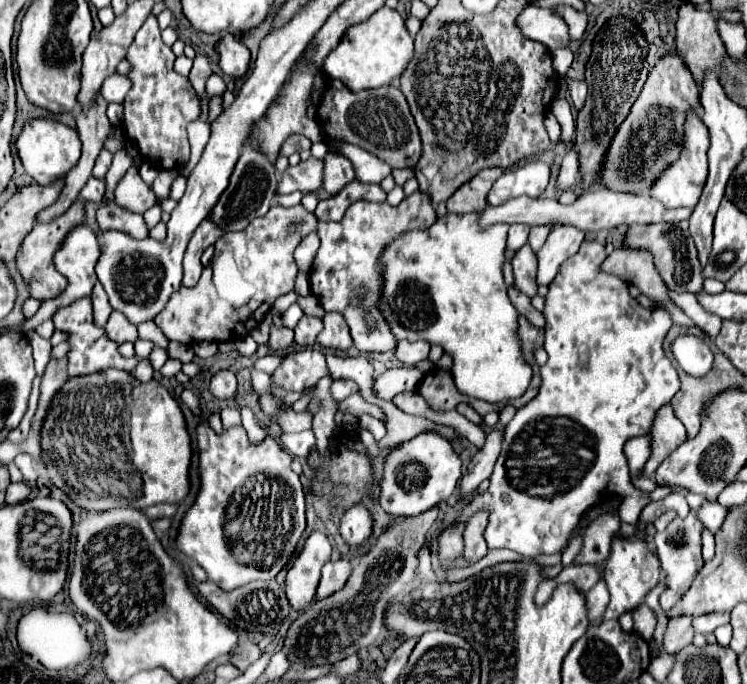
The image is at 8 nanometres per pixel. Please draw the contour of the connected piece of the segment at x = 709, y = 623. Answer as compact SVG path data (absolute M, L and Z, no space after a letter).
M718 612L695 617L693 620L693 628L695 632L703 632L709 634L713 632L717 626L723 626L729 622L729 614L727 612Z

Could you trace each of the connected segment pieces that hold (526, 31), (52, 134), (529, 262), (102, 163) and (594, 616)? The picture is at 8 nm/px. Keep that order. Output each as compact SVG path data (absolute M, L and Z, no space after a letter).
M523 8L523 12L517 18L517 28L523 32L523 36L545 44L549 50L569 44L567 24L549 8Z
M35 118L29 120L19 136L19 140L15 142L17 146L17 154L27 170L27 174L41 186L47 186L59 178L63 178L79 160L81 156L81 140L77 130L51 120L51 118Z
M525 244L513 258L513 274L515 274L515 286L527 294L535 296L537 294L537 284L535 284L535 252L531 250L529 244Z
M101 150L101 154L97 156L95 160L95 168L93 168L93 176L95 178L105 178L109 166L111 166L111 160L113 160L113 154L107 152L107 150Z
M599 580L599 584L595 584L595 588L591 588L587 592L587 608L589 608L589 620L597 622L603 618L603 610L609 602L609 592L603 580Z

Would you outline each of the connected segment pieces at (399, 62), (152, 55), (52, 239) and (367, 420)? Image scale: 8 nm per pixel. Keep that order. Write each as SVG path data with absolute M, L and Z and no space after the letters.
M383 6L371 18L351 26L341 38L339 46L325 58L323 72L329 78L339 78L351 92L371 90L391 84L403 74L403 68L411 62L413 38L405 28L405 20L397 10Z
M151 14L137 32L127 52L127 60L133 66L129 74L133 88L125 98L123 128L131 142L137 140L137 148L145 160L155 162L163 170L173 170L189 160L187 124L199 118L201 108L191 82L173 70L175 54L161 40L155 14Z
M77 200L65 214L61 214L57 220L49 222L49 224L37 224L27 240L23 240L21 248L19 248L19 256L17 256L17 270L21 274L21 278L27 282L29 286L29 294L37 300L51 300L55 296L59 296L65 286L67 286L67 280L55 270L53 266L53 254L57 252L57 248L63 244L63 238L67 236L67 232L73 228L73 226L79 226L83 222L83 202Z
M361 416L361 424L375 436L375 440L381 440L385 436L385 426L377 420L377 418L371 418L371 416Z

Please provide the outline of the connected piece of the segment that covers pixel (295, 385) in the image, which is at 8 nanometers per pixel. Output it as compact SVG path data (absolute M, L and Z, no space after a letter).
M321 352L289 354L281 360L279 368L273 372L275 384L291 392L303 392L315 386L325 376L329 376L329 368Z

